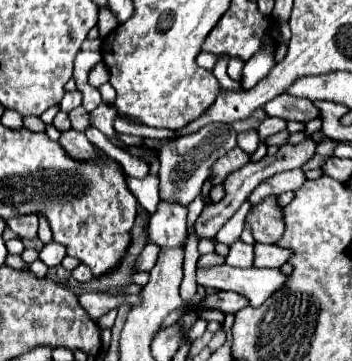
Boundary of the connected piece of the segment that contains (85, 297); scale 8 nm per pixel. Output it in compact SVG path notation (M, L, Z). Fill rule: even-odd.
M83 291L83 293L79 293L79 303L81 303L81 307L89 313L89 317L91 317L93 321L97 321L103 313L107 313L109 309L118 307L123 303L138 305L139 296L111 296L105 295L105 293L97 293L97 291Z

